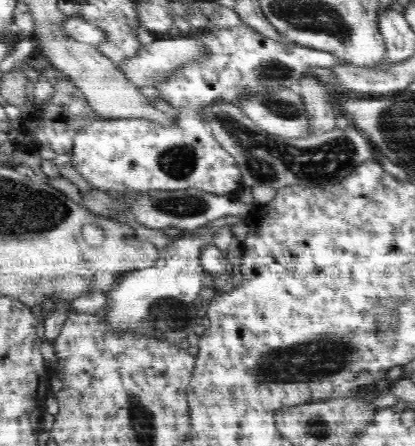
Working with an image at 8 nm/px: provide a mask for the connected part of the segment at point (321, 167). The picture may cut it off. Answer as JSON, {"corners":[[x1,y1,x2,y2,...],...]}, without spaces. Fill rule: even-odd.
{"corners":[[216,101,202,107,198,114,204,118,206,127,212,132,212,136,220,143,220,146,236,159,236,165,240,166,242,181,248,187,261,187,268,185,276,190,284,187,324,187,326,184,336,185,346,179,356,167,368,160,373,160,377,150,371,144,366,133,359,130,352,121,349,121,346,129,334,128,332,131,320,132,316,135,304,135,299,138,285,138,264,132,248,118,246,114,232,103]]}

